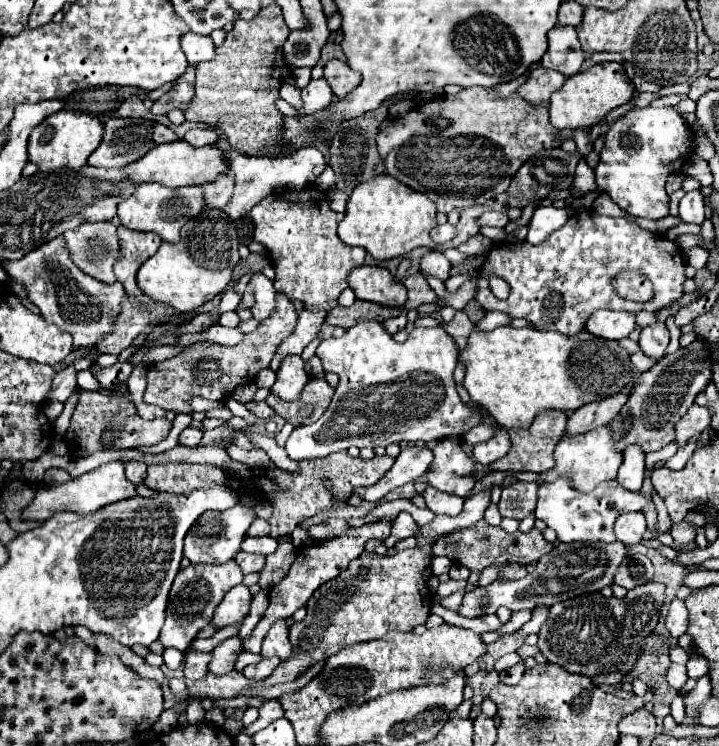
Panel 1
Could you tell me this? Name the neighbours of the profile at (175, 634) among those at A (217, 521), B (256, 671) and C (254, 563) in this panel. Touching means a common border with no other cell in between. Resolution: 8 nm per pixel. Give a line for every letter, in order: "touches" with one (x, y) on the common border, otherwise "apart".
A: touches (212, 563)
B: apart
C: touches (239, 566)

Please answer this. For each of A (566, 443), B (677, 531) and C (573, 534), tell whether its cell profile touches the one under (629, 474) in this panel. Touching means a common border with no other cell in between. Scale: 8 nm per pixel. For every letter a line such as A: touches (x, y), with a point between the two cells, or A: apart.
A: touches (619, 466)
B: apart
C: touches (626, 487)

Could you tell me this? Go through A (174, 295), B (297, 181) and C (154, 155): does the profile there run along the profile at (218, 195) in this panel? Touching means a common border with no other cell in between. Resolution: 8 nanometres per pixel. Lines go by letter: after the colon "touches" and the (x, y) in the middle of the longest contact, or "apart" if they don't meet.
A: touches (214, 207)
B: touches (232, 191)
C: touches (216, 178)

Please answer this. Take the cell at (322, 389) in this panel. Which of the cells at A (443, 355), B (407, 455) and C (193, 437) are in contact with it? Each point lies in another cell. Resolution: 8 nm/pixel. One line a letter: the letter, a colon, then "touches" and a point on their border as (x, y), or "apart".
A: touches (322, 415)
B: apart
C: apart

